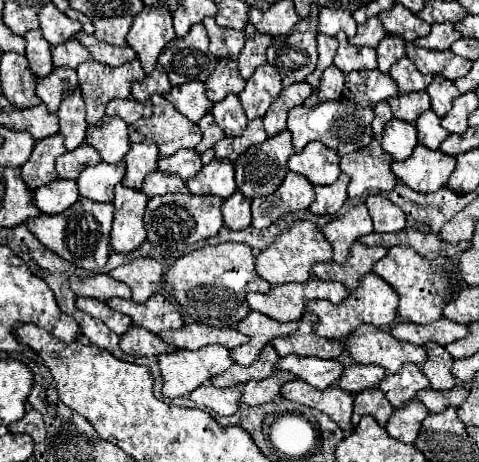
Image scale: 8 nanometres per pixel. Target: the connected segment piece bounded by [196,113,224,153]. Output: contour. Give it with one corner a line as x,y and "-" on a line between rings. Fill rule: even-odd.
206,113
206,115
198,121
198,127
200,127
200,131
202,131
202,141
196,145
196,151
198,151
198,153
204,153
206,149
214,147
216,141
220,141
220,139
224,137
224,131
216,125
212,113

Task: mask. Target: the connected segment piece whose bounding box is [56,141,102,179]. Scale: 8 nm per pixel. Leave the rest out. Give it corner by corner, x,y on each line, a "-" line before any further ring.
84,141
78,149
68,151
68,153
64,153
64,155
58,157
56,171
58,171
58,177
60,179
76,179
84,167
96,165
100,161
102,159
100,159
98,151

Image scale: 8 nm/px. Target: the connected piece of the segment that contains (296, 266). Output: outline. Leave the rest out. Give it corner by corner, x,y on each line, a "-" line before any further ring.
294,221
290,227
280,231
280,235
256,255
256,271
270,285
282,283
304,283
310,277
310,269
318,261
332,261
332,247
312,221

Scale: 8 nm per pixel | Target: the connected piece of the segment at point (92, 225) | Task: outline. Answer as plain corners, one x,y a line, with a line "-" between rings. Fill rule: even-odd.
78,199
72,207
68,207
60,215
38,215
26,221
28,229
38,237
38,241
56,251
66,261
74,263
76,267
88,271
100,271
106,265
110,255
110,229
114,219
114,205
112,203
96,203
90,199

